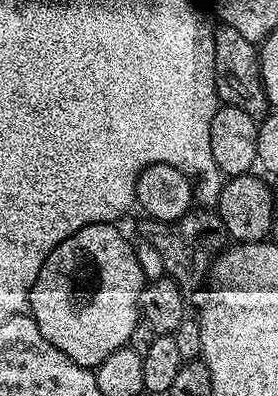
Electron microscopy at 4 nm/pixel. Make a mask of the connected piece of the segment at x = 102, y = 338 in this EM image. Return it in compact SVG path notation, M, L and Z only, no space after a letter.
M93 223L84 229L80 229L76 233L72 233L72 237L68 237L60 245L56 245L56 249L52 249L52 253L44 261L44 265L40 269L40 273L36 277L34 286L30 289L30 302L28 304L29 314L34 316L36 325L40 329L40 333L44 333L44 337L48 337L48 341L52 341L52 345L56 345L56 349L60 349L60 353L64 353L68 357L72 357L72 361L76 361L76 365L81 367L89 367L97 369L104 357L108 357L112 353L116 353L116 349L127 346L132 337L132 331L136 329L140 322L140 308L138 302L142 296L144 280L142 278L142 270L140 269L140 261L138 260L137 250L117 231L117 226L109 223Z

